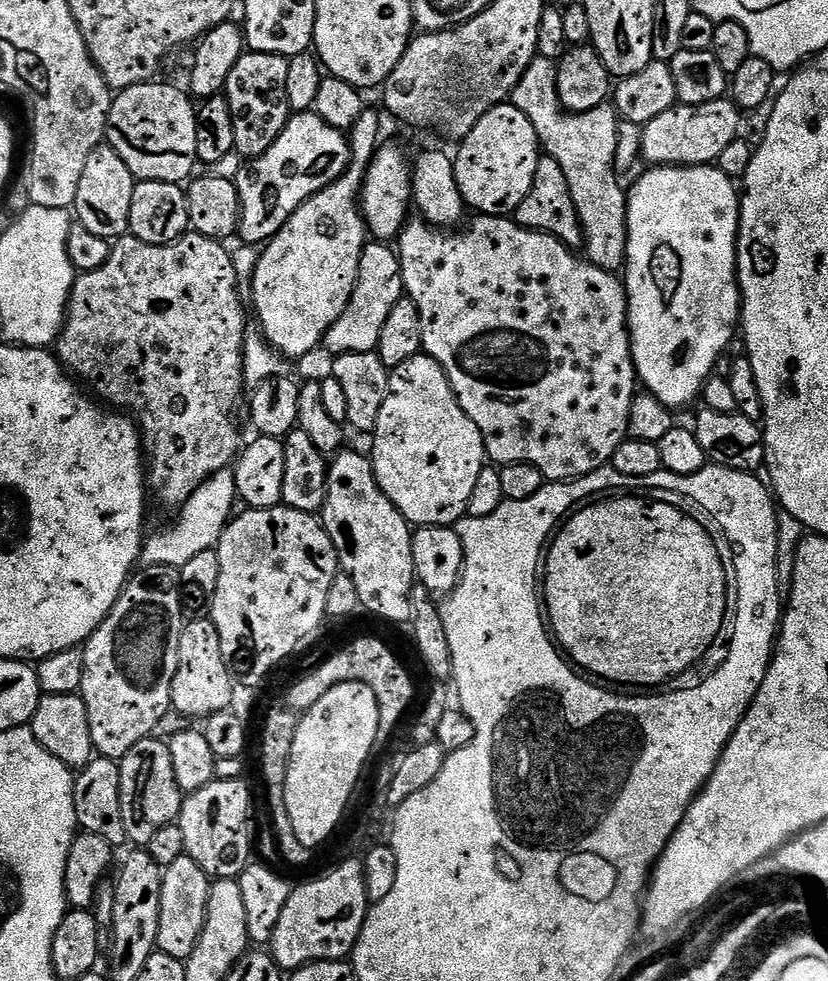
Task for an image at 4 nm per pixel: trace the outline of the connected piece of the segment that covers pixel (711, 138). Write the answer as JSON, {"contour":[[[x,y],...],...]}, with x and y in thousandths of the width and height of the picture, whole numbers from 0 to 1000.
{"contour":[[[871,100],[868,102],[859,102],[851,106],[825,106],[812,109],[803,114],[797,114],[793,119],[790,119],[787,123],[777,127],[775,134],[778,135],[773,139],[773,155],[784,164],[781,165],[787,169],[855,169],[861,165],[868,164],[872,153],[877,153],[877,149],[882,149],[882,145],[890,142],[891,136],[889,135],[894,130],[894,118],[889,115],[889,110],[884,106],[878,106],[878,101]]]}

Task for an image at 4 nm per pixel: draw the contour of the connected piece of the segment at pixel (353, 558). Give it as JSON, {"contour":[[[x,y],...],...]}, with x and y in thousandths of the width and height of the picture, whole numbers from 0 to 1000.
{"contour":[[[412,459],[405,462],[402,469],[406,470],[396,473],[396,496],[391,507],[389,533],[403,552],[414,586],[431,592],[436,621],[446,620],[452,627],[464,632],[496,633],[500,627],[498,600],[505,595],[498,564],[499,539],[457,495],[454,484],[449,481],[449,470],[441,462],[438,465],[435,461]]]}

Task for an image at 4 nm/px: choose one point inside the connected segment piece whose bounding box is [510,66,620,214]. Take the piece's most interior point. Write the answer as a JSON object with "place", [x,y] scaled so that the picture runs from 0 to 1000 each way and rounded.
{"place":[708,147]}

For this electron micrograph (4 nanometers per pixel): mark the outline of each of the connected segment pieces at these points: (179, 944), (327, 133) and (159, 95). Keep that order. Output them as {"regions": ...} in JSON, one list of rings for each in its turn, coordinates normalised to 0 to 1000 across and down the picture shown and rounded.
{"regions":[[[[219,871],[210,880],[198,885],[198,898],[196,899],[196,911],[193,912],[193,939],[191,940],[191,952],[188,953],[188,965],[199,970],[205,977],[215,977],[226,980],[227,973],[237,967],[237,961],[246,947],[246,932],[251,923],[251,907],[254,893],[237,877],[231,877],[227,871]]],[[[376,113],[354,117],[329,149],[283,179],[290,199],[287,241],[300,249],[318,250],[374,201],[399,190],[423,166],[423,143]]],[[[188,85],[163,86],[144,91],[136,97],[130,117],[129,146],[146,157],[155,157],[161,151],[162,154],[175,155],[179,159],[236,160],[239,145],[238,107],[229,101],[226,93],[216,94],[208,86]]]]}

